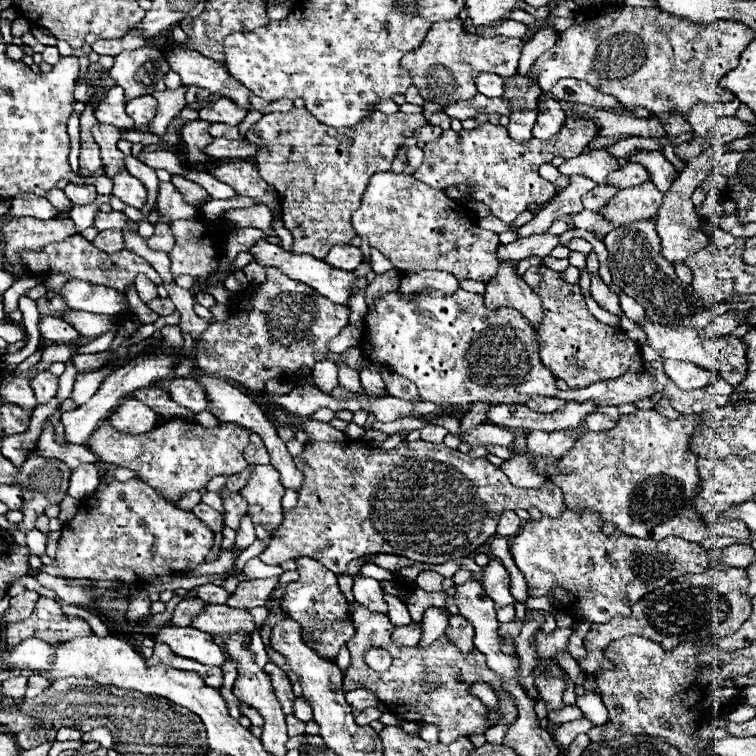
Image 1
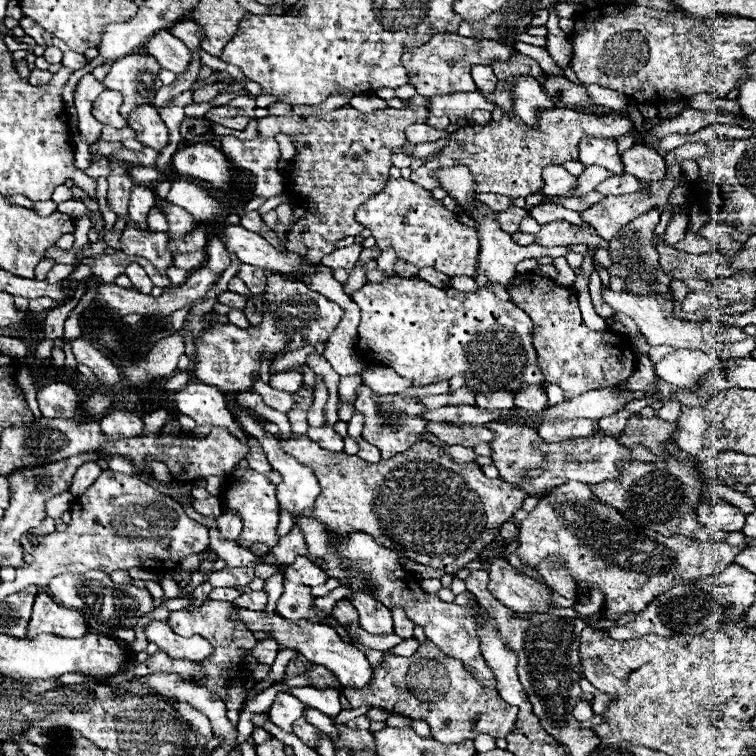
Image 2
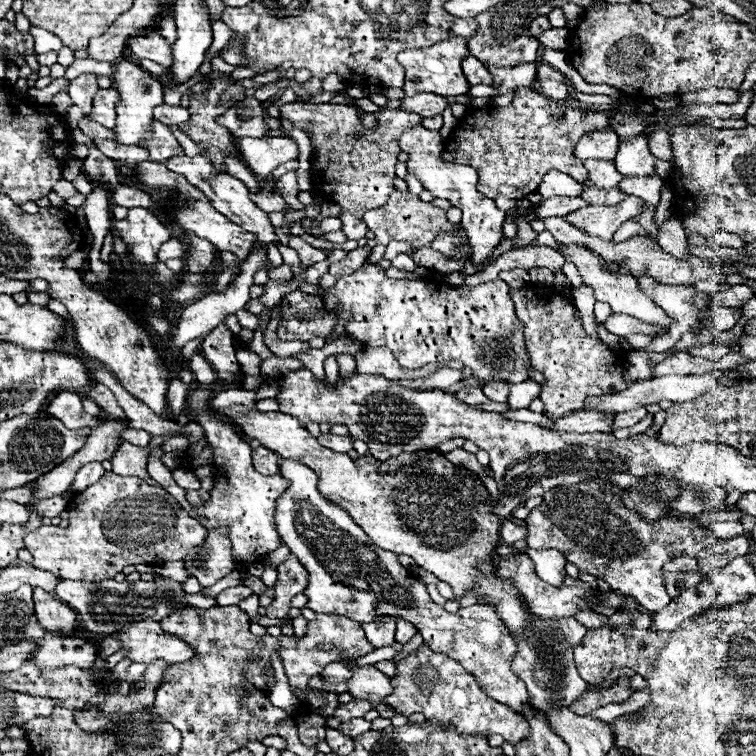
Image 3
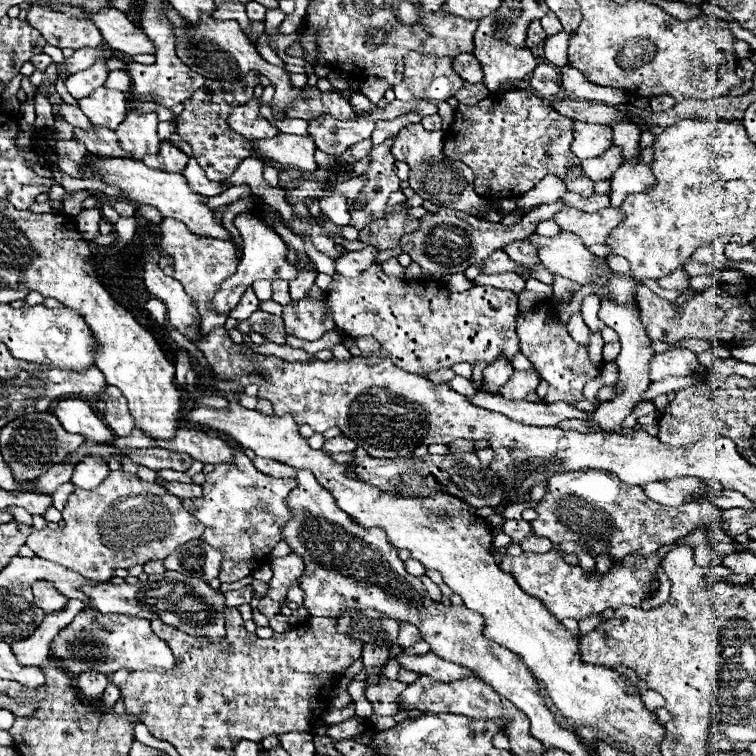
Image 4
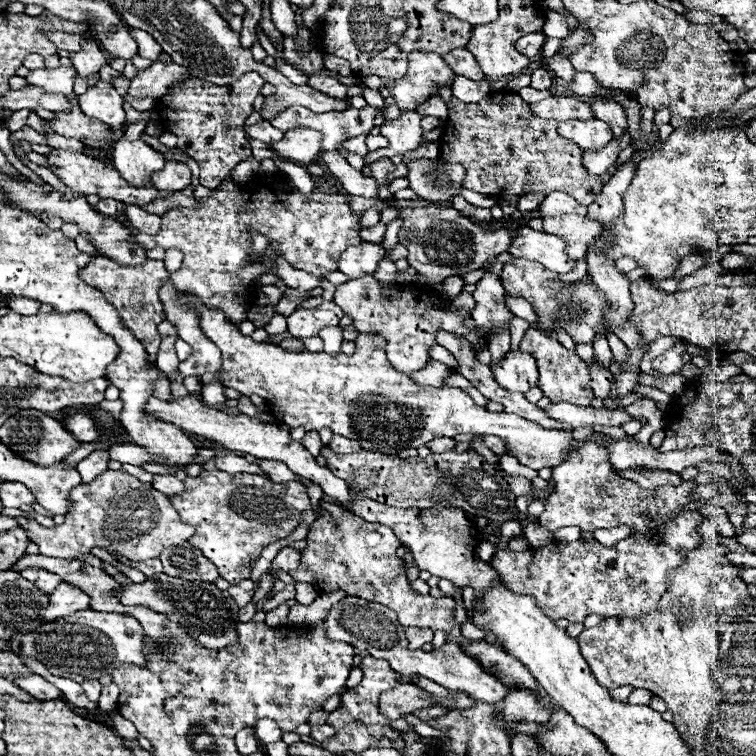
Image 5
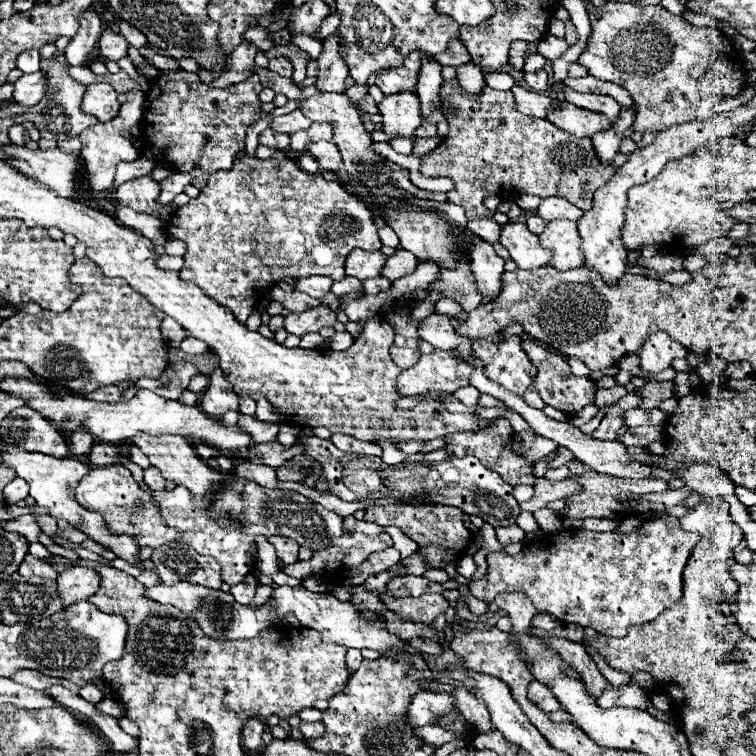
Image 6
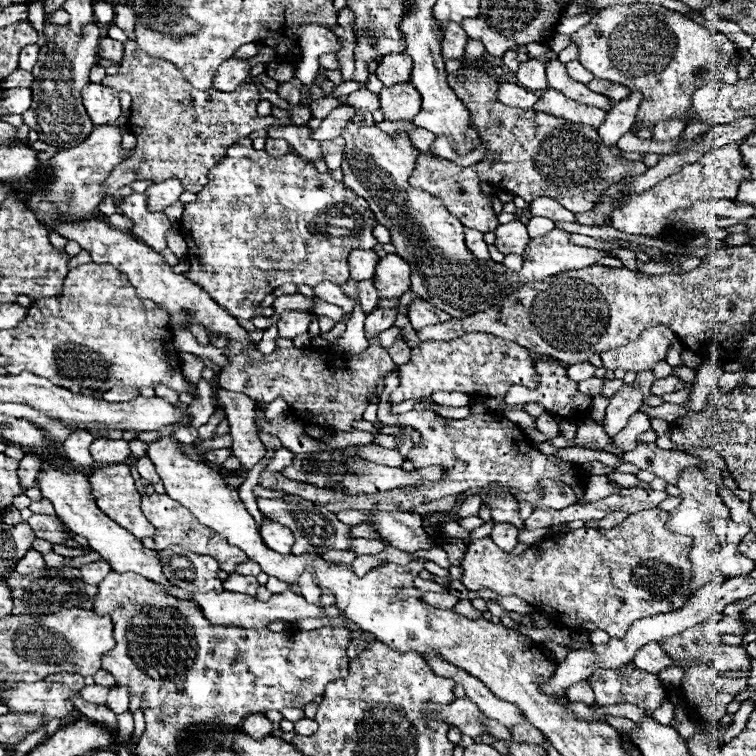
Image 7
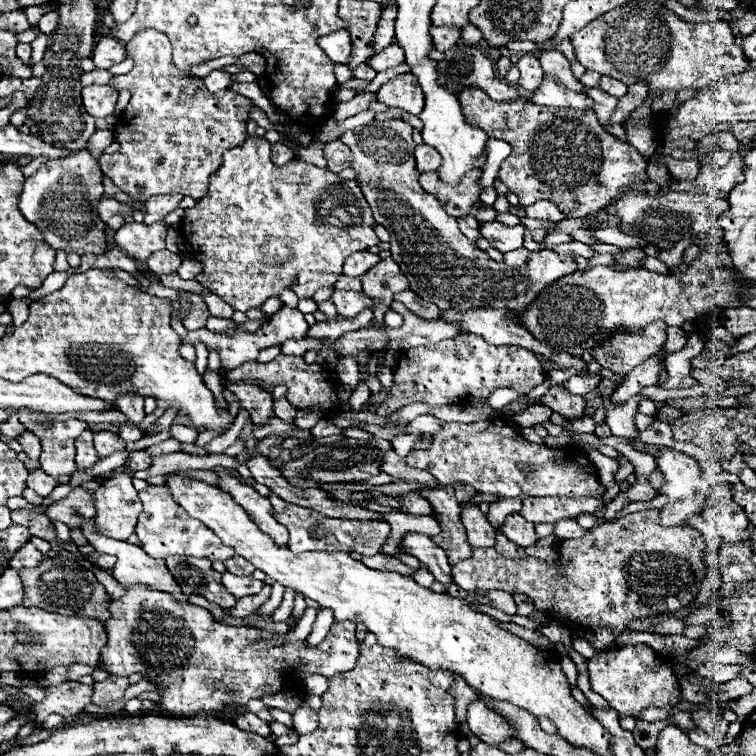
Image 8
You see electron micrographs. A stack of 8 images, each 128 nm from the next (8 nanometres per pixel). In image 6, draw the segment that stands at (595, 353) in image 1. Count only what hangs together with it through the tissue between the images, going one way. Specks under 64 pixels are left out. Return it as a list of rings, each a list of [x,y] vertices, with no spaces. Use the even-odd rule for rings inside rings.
[[[524,340],[522,342],[522,350],[528,354],[530,362],[536,366],[538,370],[538,376],[536,376],[536,382],[530,386],[534,392],[540,394],[540,398],[544,400],[544,404],[556,408],[556,410],[562,410],[566,414],[576,414],[580,412],[584,406],[592,404],[594,402],[594,392],[596,392],[596,386],[590,378],[580,378],[580,376],[574,376],[570,372],[570,366],[568,362],[558,356],[558,354],[552,354],[548,352],[544,346],[540,346],[538,342],[534,340]]]

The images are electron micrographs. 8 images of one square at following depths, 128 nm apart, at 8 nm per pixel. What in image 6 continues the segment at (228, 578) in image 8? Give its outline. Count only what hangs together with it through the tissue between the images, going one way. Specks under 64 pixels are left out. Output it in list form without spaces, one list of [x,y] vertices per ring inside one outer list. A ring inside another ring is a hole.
[[[248,574],[248,578],[244,578],[240,584],[234,584],[234,586],[230,588],[230,594],[236,598],[236,602],[240,602],[240,604],[250,604],[252,598],[254,598],[256,586],[258,586],[256,576]]]

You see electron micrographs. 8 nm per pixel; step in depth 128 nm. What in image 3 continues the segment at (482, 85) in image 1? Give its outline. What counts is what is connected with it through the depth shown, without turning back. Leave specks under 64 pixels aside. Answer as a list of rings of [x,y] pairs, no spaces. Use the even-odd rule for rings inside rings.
[[[468,56],[468,58],[462,60],[462,70],[464,70],[464,74],[466,74],[466,78],[468,78],[468,82],[470,82],[472,86],[476,86],[476,84],[486,84],[486,86],[490,86],[490,84],[492,84],[490,72],[488,72],[486,66],[484,66],[478,58],[474,58],[474,56]]]

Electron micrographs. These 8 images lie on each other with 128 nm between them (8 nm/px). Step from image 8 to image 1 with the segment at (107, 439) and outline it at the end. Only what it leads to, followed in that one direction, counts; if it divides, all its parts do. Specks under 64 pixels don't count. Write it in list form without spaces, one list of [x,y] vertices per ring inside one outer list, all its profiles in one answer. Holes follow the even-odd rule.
[[[80,464],[78,468],[72,470],[68,494],[76,500],[82,500],[82,498],[90,496],[98,484],[100,484],[98,468],[94,464]]]

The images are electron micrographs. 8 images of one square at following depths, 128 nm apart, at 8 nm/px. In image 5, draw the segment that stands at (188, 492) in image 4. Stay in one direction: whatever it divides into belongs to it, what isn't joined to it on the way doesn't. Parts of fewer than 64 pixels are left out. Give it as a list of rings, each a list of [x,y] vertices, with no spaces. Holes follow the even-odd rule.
[[[156,474],[154,480],[152,480],[152,486],[154,486],[158,492],[166,494],[166,496],[170,496],[170,494],[180,494],[180,492],[184,490],[184,482],[178,480],[176,476],[160,476],[160,474]]]

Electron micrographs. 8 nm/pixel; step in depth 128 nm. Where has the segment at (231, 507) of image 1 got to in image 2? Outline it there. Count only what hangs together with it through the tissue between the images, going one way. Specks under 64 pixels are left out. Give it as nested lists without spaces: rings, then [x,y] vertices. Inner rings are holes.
[[[226,512],[222,514],[220,518],[216,518],[218,522],[218,530],[220,530],[220,536],[224,540],[236,540],[240,536],[240,530],[242,530],[242,522],[240,522],[240,516],[236,512]]]

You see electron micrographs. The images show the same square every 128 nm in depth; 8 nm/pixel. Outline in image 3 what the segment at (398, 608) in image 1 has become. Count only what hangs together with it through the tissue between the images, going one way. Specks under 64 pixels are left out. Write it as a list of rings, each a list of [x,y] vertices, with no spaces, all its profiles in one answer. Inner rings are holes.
[[[396,620],[396,642],[406,644],[416,636],[416,626],[406,620]]]

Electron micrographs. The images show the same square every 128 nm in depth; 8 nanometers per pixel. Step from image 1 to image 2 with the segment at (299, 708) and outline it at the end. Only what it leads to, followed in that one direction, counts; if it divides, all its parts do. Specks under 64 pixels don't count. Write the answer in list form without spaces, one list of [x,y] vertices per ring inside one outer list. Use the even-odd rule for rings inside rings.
[[[304,708],[304,716],[306,716],[314,726],[318,726],[332,742],[338,740],[338,730],[336,730],[336,726],[330,722],[330,718],[328,718],[326,714],[322,714],[322,712],[318,712],[318,710],[312,710],[312,708]]]

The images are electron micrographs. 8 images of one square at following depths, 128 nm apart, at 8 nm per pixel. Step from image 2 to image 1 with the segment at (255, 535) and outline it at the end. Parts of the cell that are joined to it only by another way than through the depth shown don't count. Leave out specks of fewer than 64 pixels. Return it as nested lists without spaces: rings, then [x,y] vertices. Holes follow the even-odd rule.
[[[256,466],[250,480],[242,488],[242,496],[248,502],[250,520],[274,534],[282,522],[284,512],[280,506],[280,500],[284,496],[280,472],[272,466]]]

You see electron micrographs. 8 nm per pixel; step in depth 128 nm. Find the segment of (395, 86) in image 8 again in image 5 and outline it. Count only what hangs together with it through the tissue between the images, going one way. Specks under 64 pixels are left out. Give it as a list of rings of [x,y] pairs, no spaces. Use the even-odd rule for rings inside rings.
[[[400,110],[402,114],[396,120],[386,120],[380,126],[380,134],[388,138],[390,146],[386,150],[369,152],[365,156],[366,165],[384,158],[384,156],[400,156],[416,150],[422,144],[424,130],[420,128],[422,116],[416,110]]]

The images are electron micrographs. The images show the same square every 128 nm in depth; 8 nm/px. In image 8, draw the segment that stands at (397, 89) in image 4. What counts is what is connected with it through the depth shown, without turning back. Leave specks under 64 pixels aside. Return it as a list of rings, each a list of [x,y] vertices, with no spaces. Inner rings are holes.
[[[392,42],[388,48],[384,48],[382,52],[374,54],[368,64],[376,70],[376,72],[384,72],[388,68],[394,68],[398,64],[404,62],[404,50],[398,46],[398,42]]]

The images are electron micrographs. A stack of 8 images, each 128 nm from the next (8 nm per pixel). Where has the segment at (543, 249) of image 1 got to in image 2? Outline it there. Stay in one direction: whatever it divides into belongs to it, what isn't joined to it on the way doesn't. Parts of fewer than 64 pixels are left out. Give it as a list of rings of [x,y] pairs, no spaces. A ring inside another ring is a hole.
[[[554,220],[550,224],[544,224],[542,230],[536,234],[536,244],[542,246],[574,246],[574,244],[586,244],[594,250],[608,250],[608,242],[600,240],[592,228],[576,226],[566,220]]]

